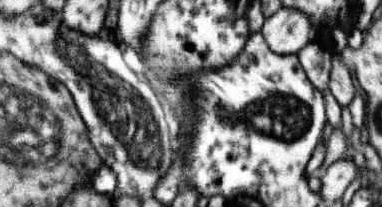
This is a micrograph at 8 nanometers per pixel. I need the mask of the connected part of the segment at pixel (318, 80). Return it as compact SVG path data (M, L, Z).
M310 42L303 49L300 49L296 55L306 79L318 91L328 91L327 83L332 57L328 46Z

